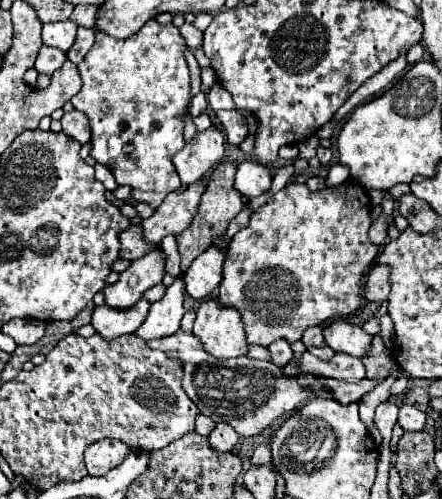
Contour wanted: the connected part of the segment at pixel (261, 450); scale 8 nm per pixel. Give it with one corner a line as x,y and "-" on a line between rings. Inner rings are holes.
261,444
255,448
253,456
251,456
251,466
271,466
271,452
269,452
269,444

